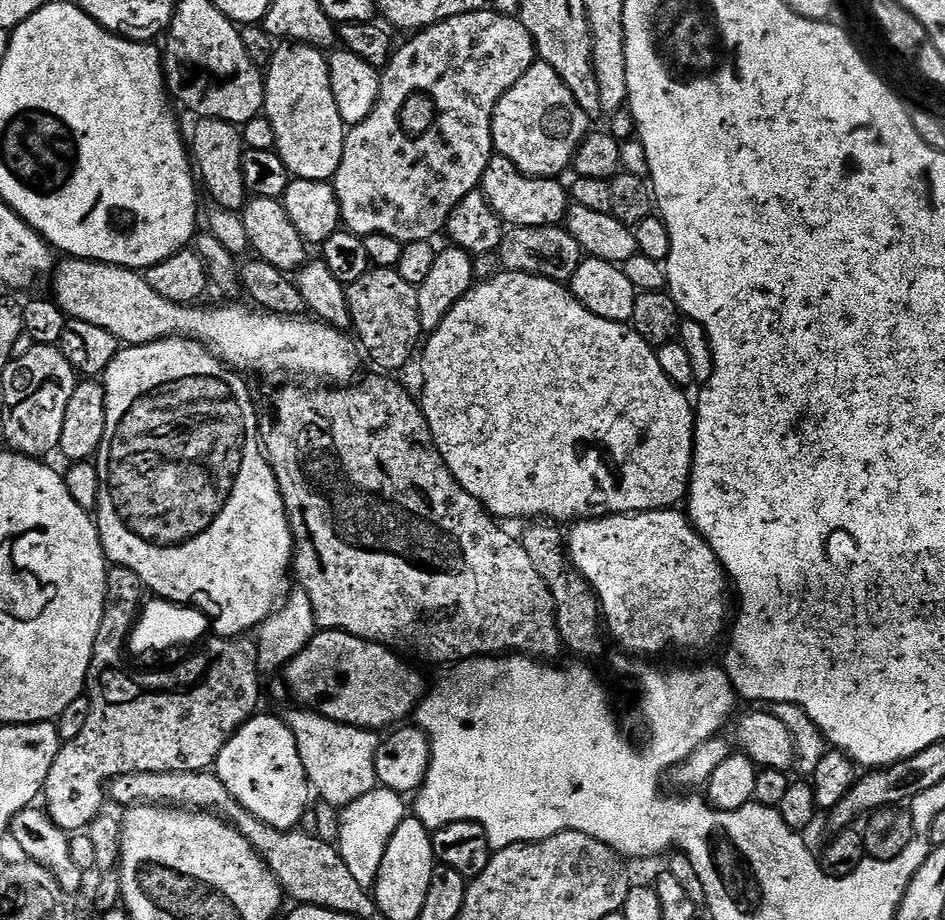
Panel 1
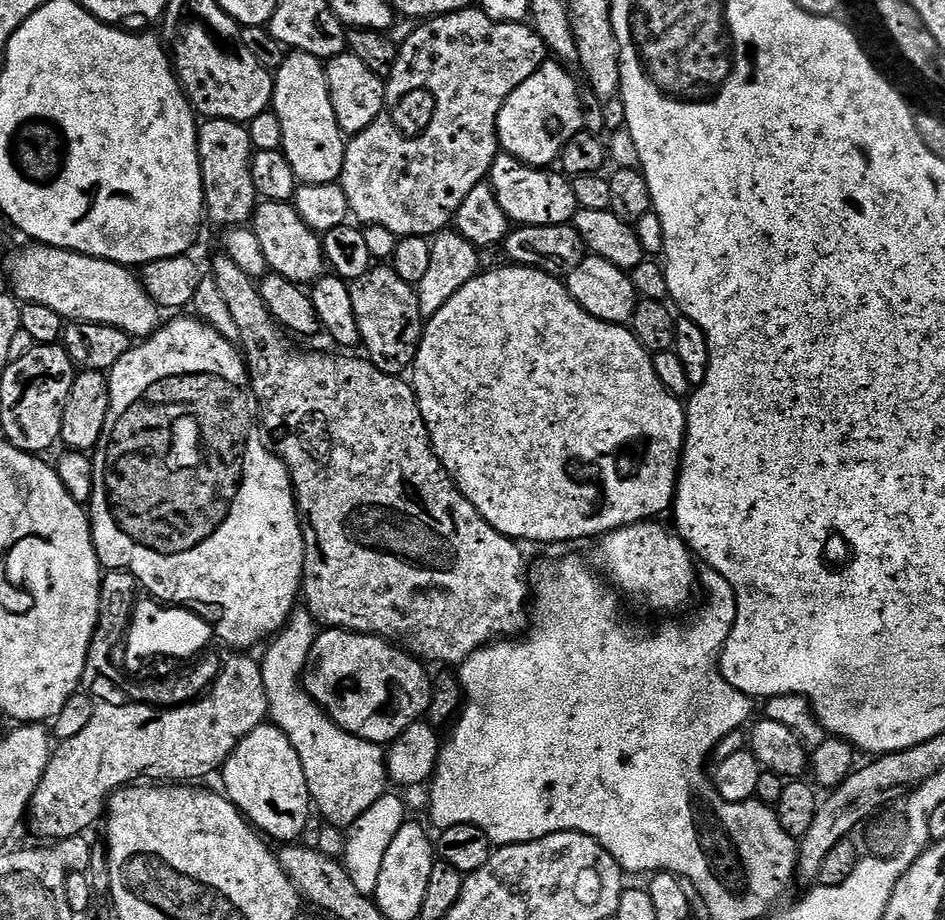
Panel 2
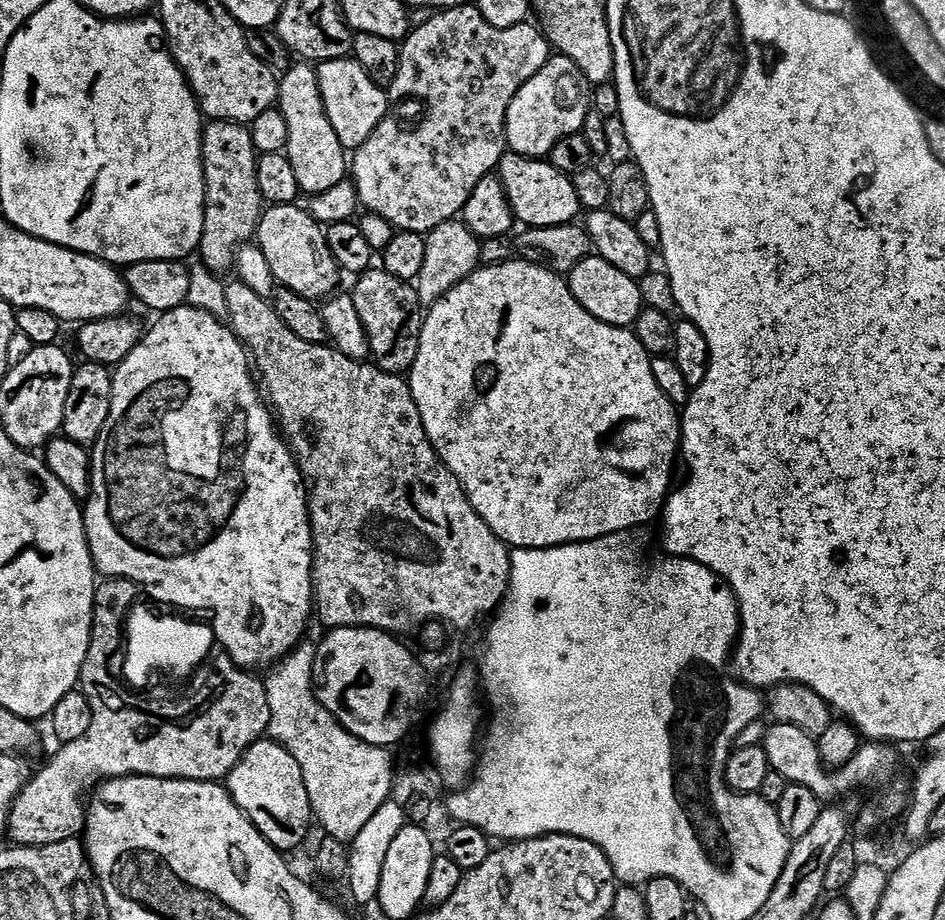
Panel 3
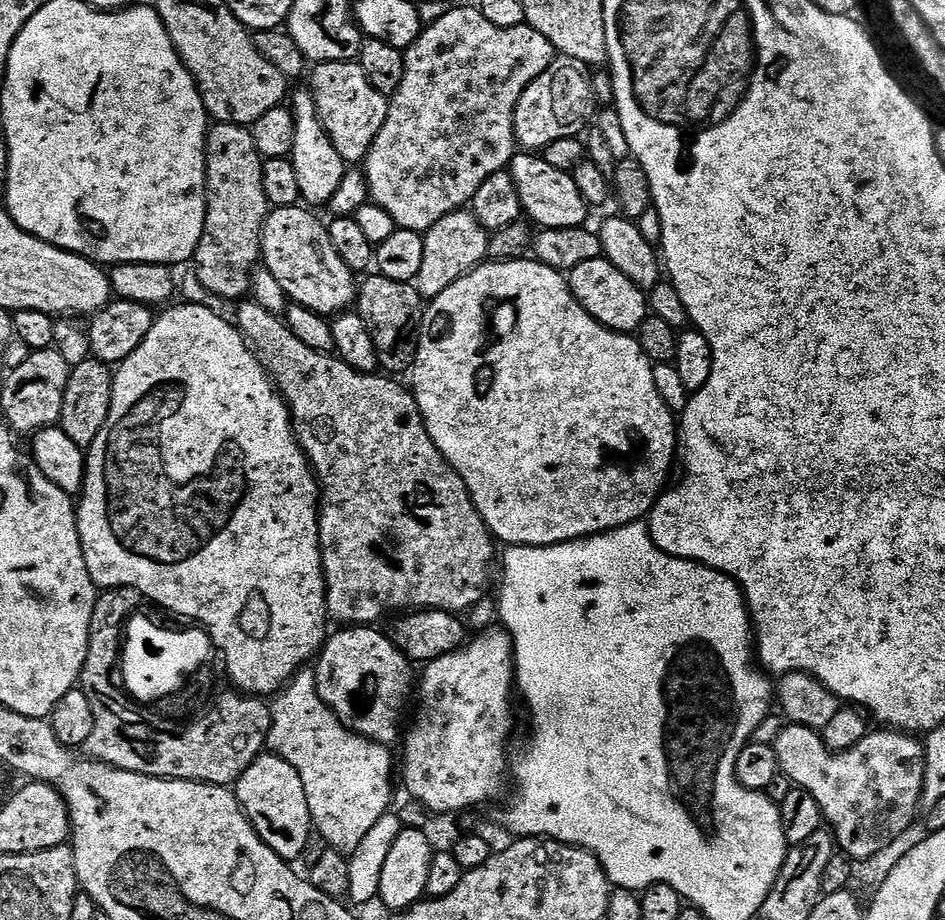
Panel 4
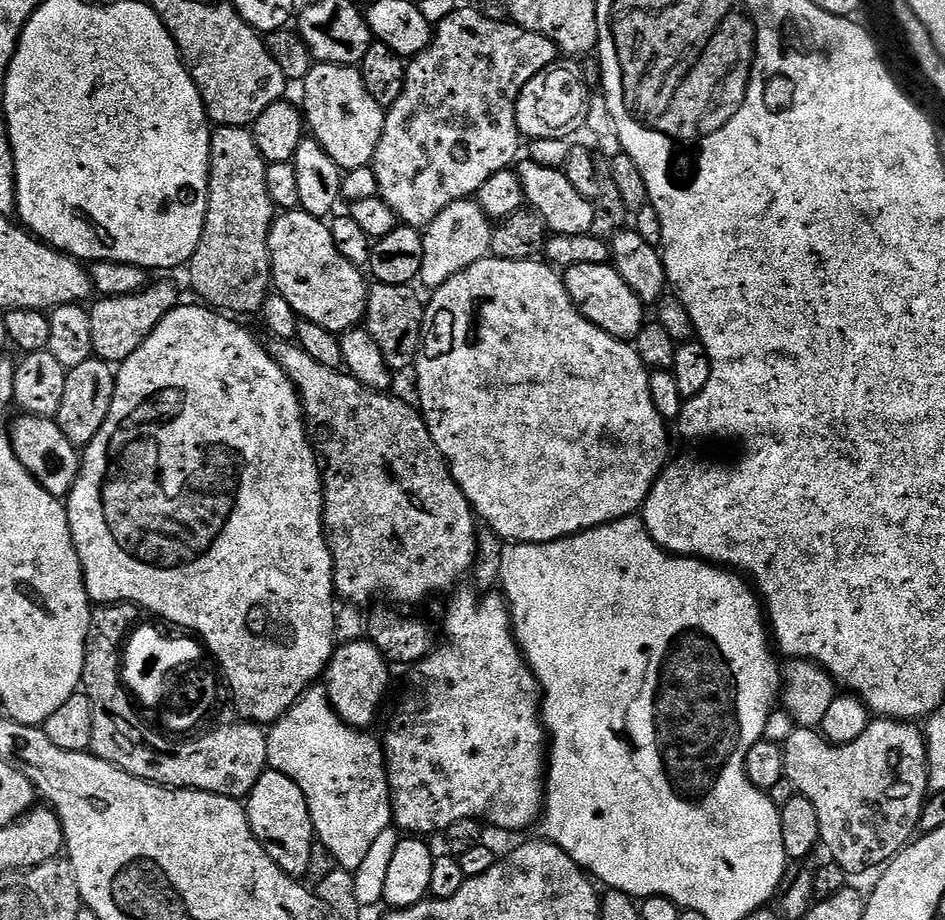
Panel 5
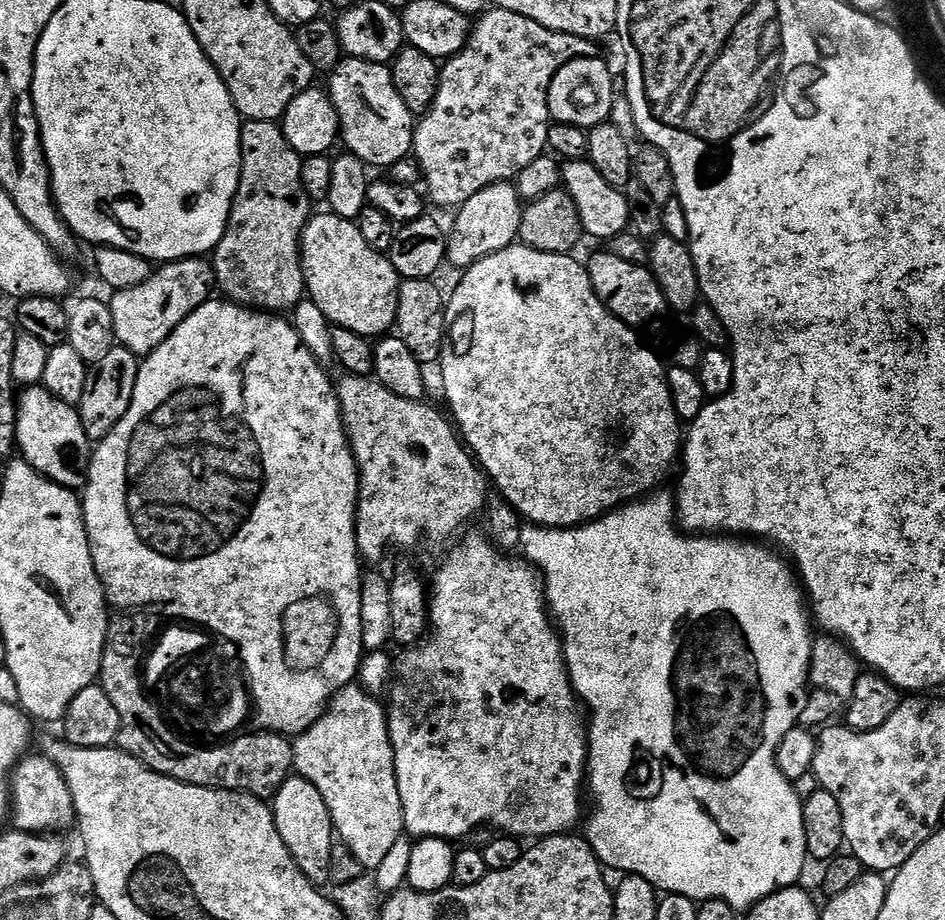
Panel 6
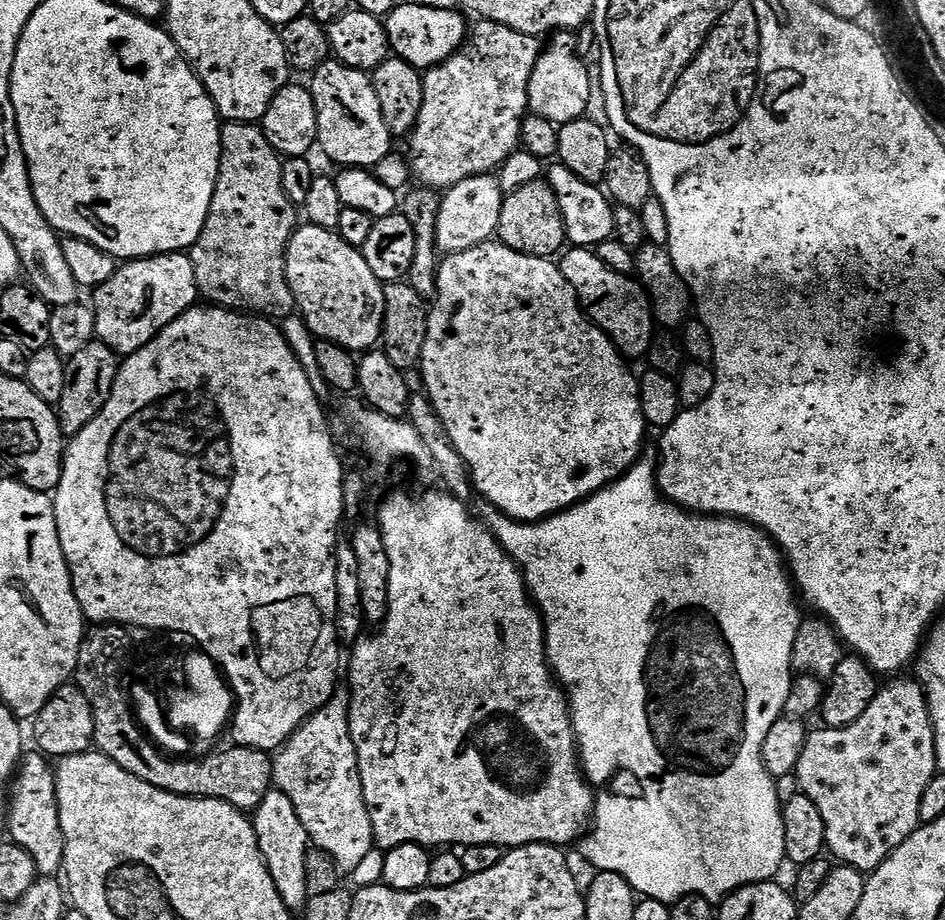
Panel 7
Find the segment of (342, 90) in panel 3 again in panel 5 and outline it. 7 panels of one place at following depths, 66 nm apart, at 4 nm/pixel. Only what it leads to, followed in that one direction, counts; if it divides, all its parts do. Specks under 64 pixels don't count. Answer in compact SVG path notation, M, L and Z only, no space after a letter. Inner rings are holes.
M316 62L304 77L302 87L304 87L302 110L310 127L311 139L316 140L322 146L322 150L326 150L326 154L330 154L333 162L340 167L341 173L347 174L371 165L382 137L381 129L384 127L386 108L370 94L361 69L356 66Z

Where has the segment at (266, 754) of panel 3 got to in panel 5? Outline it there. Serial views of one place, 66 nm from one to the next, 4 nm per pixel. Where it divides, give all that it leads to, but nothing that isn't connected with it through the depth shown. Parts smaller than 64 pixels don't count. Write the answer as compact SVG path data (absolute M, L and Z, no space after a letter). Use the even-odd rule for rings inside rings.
M265 770L258 778L258 782L253 786L251 792L246 797L246 807L248 809L248 821L252 826L252 832L259 838L260 844L274 858L274 862L293 878L304 878L308 872L308 867L312 864L312 844L314 848L314 833L312 831L312 818L306 798L302 790L286 774L275 770Z

